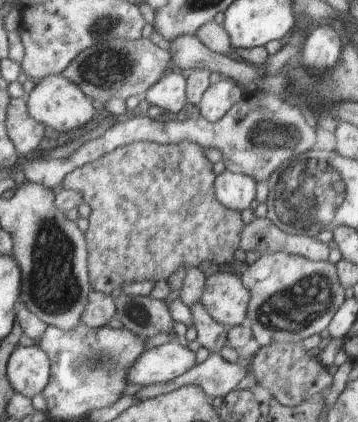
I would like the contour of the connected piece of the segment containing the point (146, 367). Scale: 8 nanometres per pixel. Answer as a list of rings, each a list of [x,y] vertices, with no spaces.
[[[174,339],[168,344],[144,350],[126,374],[128,384],[141,387],[164,383],[181,376],[196,365],[196,354]]]

